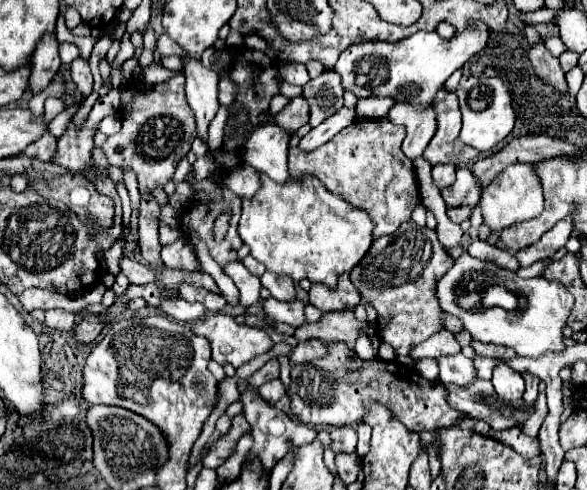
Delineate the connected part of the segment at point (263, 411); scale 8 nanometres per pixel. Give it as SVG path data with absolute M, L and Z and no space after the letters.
M248 389L246 393L242 393L240 401L244 405L244 417L252 425L252 439L254 439L254 443L252 443L248 455L246 455L244 465L250 463L252 459L258 459L262 463L262 471L270 473L272 467L290 451L292 445L304 445L304 443L310 443L310 441L316 439L316 429L312 429L310 425L304 425L300 421L292 421L284 411L266 405L254 393L254 389Z

